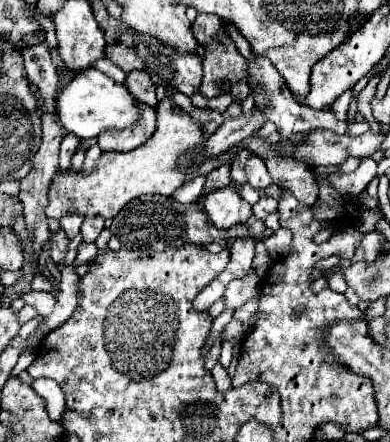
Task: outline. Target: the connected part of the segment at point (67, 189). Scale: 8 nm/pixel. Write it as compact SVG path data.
M169 97L159 101L157 105L157 129L149 141L133 151L103 151L95 163L95 169L89 175L71 173L71 171L57 171L53 183L49 187L49 203L45 207L47 217L63 217L67 213L81 213L81 215L101 215L101 217L115 217L129 201L145 195L145 193L159 193L171 195L185 183L185 171L175 167L179 153L189 153L191 165L201 163L199 153L205 143L205 135L195 119L177 107Z

